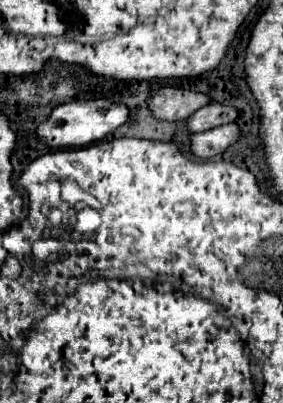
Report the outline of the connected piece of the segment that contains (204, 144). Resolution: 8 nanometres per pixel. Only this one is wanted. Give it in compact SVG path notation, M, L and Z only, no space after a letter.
M224 124L220 128L212 128L202 134L190 136L190 152L198 158L212 158L220 152L224 152L232 142L238 138L238 126L236 124Z

